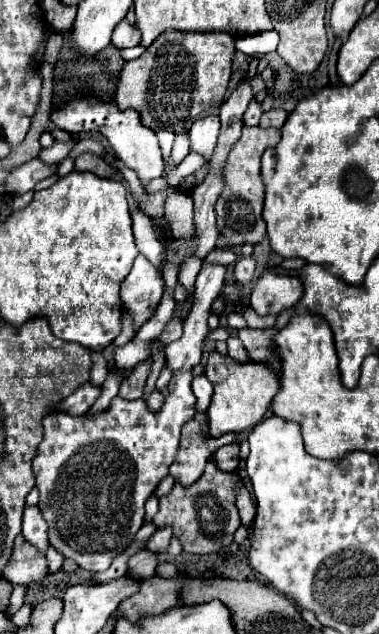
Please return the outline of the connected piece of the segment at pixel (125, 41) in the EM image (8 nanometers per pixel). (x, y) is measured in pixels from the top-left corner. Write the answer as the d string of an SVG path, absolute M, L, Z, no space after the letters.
M126 18L116 26L116 30L112 34L112 44L118 48L138 46L140 40L142 40L142 34L138 34L138 28L134 24L130 24Z

